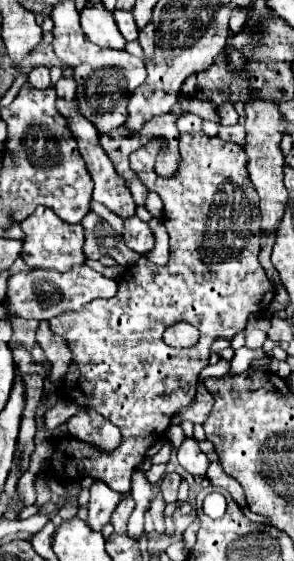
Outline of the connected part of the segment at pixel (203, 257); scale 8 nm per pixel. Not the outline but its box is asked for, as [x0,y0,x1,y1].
[16,129,275,506]

